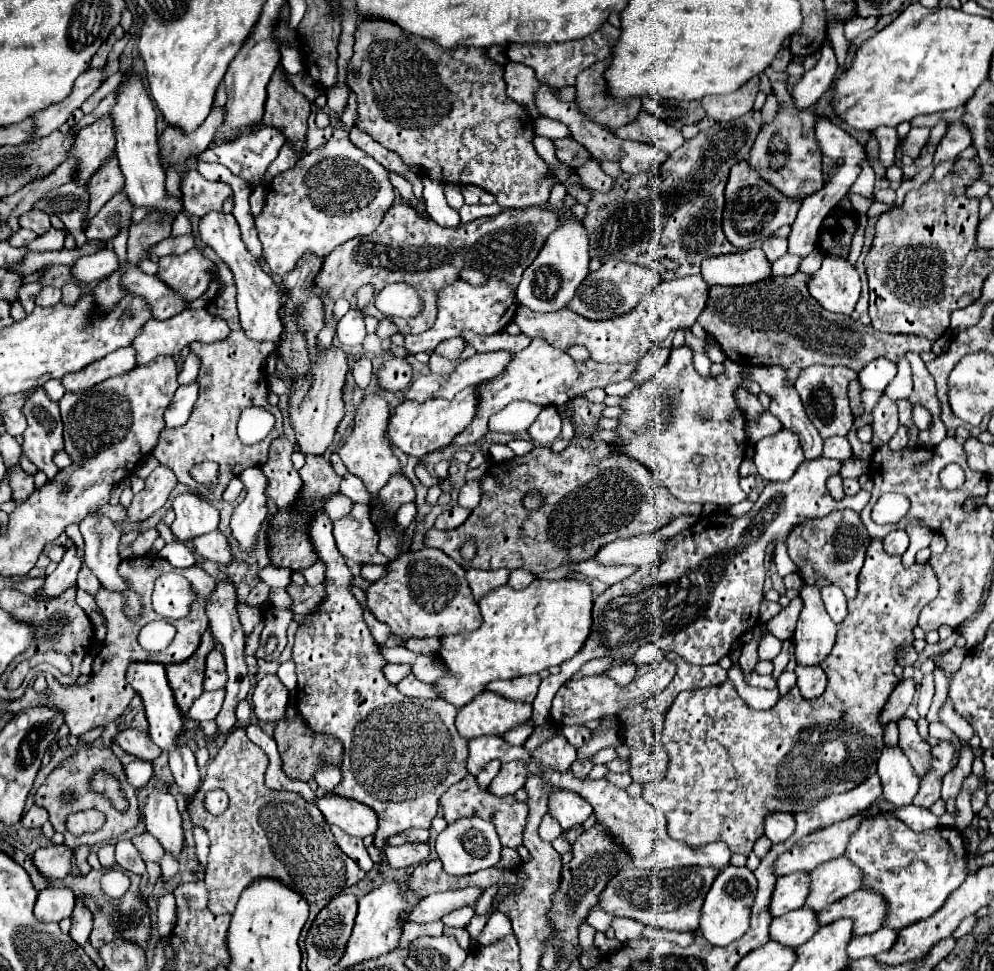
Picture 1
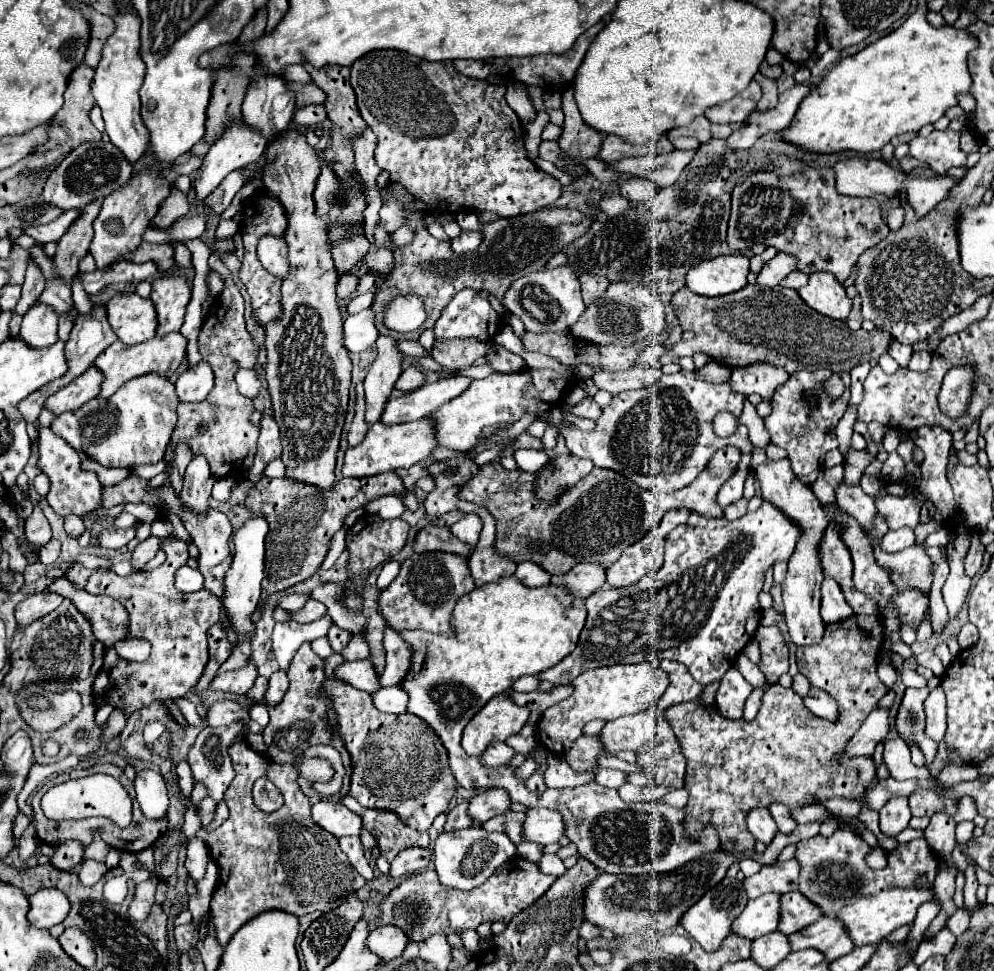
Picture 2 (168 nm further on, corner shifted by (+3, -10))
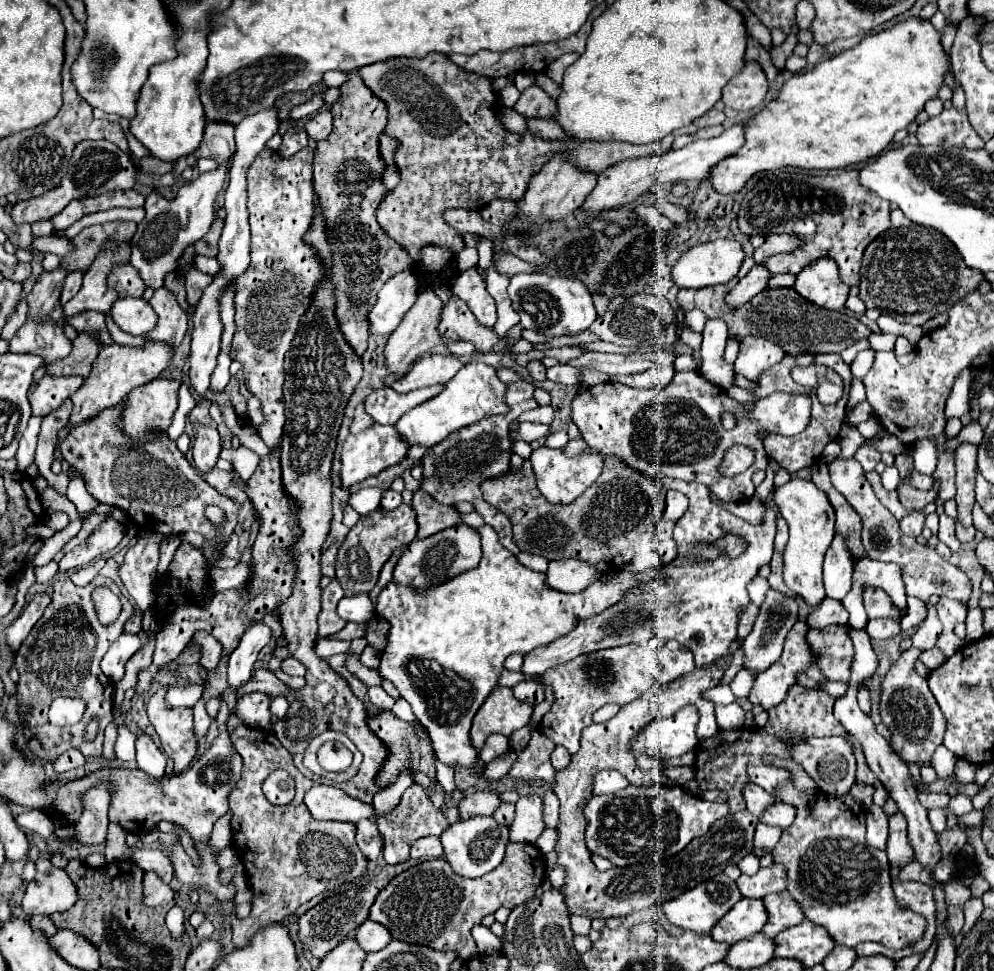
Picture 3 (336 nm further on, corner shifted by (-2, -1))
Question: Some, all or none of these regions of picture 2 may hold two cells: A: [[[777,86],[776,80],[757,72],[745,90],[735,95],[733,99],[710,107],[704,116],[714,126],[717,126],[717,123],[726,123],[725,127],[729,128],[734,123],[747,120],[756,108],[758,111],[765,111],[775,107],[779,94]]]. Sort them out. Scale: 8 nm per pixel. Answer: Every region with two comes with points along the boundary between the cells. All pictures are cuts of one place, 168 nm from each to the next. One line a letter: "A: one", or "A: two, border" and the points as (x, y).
A: two, border (754, 79), (761, 89), (761, 96), (756, 107)

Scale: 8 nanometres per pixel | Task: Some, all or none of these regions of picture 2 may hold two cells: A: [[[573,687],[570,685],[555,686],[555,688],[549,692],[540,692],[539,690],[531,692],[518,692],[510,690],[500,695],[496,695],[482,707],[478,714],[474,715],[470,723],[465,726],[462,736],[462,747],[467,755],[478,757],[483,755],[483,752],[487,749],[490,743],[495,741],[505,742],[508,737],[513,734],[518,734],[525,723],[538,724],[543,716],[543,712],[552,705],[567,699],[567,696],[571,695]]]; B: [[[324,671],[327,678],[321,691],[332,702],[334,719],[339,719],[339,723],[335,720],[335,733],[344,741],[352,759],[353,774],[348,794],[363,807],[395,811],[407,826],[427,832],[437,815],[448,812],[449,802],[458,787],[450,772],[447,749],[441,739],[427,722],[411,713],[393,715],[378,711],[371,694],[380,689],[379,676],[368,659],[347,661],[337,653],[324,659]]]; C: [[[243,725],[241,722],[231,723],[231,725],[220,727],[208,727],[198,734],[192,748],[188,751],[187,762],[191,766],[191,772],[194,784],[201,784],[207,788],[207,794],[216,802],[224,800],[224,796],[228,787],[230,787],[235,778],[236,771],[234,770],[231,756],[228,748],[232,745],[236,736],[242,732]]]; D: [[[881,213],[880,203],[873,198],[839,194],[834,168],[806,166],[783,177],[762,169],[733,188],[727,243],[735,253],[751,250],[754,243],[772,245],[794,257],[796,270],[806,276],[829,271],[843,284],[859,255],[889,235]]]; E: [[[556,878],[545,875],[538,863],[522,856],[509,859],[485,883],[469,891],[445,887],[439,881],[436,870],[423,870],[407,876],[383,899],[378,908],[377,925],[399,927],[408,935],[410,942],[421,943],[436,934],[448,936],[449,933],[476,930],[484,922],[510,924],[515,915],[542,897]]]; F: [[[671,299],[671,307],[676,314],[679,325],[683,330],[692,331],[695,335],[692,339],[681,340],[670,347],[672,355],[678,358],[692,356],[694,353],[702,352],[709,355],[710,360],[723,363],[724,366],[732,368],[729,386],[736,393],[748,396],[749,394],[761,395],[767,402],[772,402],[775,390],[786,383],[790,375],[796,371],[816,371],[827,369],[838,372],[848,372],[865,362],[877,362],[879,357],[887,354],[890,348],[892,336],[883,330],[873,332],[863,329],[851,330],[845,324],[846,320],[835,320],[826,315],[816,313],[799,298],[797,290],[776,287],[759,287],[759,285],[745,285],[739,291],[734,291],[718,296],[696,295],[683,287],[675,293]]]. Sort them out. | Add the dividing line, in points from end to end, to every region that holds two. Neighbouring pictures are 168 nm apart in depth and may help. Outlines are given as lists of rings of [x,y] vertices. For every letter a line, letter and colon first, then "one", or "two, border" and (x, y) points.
A: two, border (509, 693), (510, 698), (517, 704), (528, 708), (527, 722)
B: two, border (343, 659), (333, 672), (340, 679), (359, 689), (366, 690), (370, 694)
C: one
D: one
E: one
F: two, border (732, 368), (756, 361), (767, 361), (773, 365), (780, 366), (789, 375)

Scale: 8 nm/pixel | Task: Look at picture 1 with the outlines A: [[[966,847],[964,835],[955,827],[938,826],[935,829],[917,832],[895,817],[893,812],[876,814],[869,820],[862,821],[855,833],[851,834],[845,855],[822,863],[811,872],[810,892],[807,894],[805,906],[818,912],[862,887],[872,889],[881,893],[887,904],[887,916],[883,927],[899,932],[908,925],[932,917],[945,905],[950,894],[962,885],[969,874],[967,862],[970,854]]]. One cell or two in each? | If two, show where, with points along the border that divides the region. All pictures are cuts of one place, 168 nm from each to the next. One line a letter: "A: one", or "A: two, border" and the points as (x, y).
A: two, border (844, 855), (861, 869), (862, 886)

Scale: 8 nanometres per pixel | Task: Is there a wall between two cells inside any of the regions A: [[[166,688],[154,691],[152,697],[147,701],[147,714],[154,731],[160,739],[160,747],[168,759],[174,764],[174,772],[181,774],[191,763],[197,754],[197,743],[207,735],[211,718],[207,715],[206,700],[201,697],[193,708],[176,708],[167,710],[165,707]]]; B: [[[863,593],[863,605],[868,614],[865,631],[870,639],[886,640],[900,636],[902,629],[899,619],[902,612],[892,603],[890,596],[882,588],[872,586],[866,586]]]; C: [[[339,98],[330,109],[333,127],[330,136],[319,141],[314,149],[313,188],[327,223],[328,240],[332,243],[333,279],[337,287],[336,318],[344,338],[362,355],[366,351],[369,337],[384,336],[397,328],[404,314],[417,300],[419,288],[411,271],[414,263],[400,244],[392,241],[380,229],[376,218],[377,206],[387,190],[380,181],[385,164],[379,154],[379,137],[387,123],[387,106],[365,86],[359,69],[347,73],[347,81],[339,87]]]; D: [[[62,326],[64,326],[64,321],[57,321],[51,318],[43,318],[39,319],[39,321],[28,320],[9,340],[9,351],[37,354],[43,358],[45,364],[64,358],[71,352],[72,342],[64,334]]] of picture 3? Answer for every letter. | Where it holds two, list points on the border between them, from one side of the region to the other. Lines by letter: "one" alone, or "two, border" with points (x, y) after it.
A: two, border (193, 708), (191, 710), (192, 727), (197, 742)
B: two, border (868, 620), (870, 618), (884, 617), (893, 618), (898, 621)
C: two, border (410, 269), (395, 273), (376, 293), (364, 315), (369, 336)
D: one

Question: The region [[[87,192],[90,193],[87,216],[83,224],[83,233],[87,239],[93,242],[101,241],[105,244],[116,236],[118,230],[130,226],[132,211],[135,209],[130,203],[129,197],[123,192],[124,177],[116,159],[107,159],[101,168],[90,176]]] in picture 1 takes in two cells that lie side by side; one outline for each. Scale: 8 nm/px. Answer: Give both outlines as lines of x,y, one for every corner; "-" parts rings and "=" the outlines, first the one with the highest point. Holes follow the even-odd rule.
107,159
101,168
90,176
87,192
90,193
89,206
87,206
87,219
93,218
101,207
115,194
123,192
124,177
116,159
=
126,193
115,194
93,218
85,220
83,233
90,241
108,244
119,229
130,226
134,209

